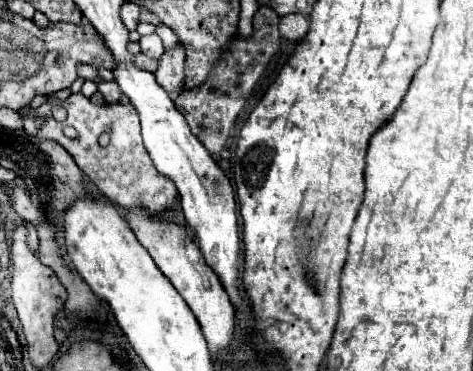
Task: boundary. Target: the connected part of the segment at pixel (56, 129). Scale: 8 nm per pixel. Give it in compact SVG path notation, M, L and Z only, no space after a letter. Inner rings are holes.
M82 92L78 94L70 94L66 100L60 100L56 96L50 96L46 104L42 104L40 108L28 110L28 114L24 116L24 132L30 136L38 136L40 140L56 140L58 144L62 144L66 148L66 152L76 160L78 168L98 186L98 190L112 200L114 204L122 206L122 208L130 208L136 204L136 200L140 200L140 204L144 204L148 208L148 212L152 214L162 214L168 206L172 206L174 198L178 196L178 190L174 186L174 182L170 182L170 178L162 176L156 168L154 162L150 160L144 144L142 144L142 136L140 136L140 120L138 120L138 112L132 108L132 104L92 104L90 98L86 98ZM62 106L68 112L68 118L64 122L58 122L52 118L52 108ZM44 114L46 122L44 126L38 130L34 126L34 116ZM64 126L74 126L78 130L78 140L70 140L62 134ZM110 132L110 142L108 146L100 146L98 138L100 134Z

